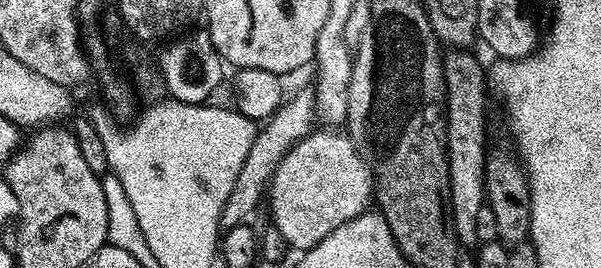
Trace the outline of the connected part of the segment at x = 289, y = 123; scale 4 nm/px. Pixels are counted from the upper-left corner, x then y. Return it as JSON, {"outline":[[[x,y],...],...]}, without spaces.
{"outline":[[[314,88],[299,89],[295,94],[288,96],[279,110],[266,121],[262,122],[249,155],[238,172],[237,181],[233,184],[233,191],[226,200],[224,209],[220,213],[220,230],[226,231],[244,224],[247,216],[259,205],[259,200],[264,200],[265,190],[270,186],[273,175],[285,159],[285,155],[291,150],[302,137],[308,137],[316,128],[317,118],[315,116],[315,91]]]}

